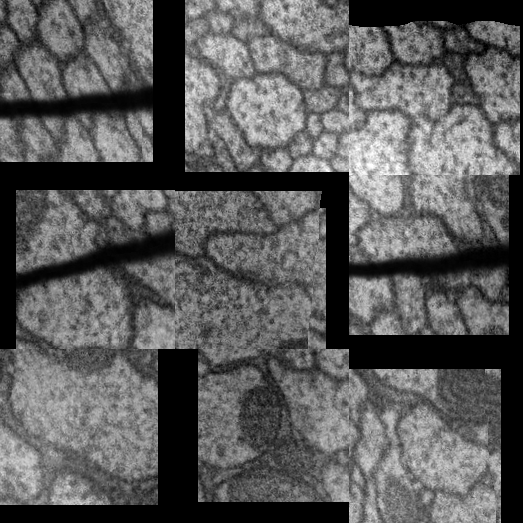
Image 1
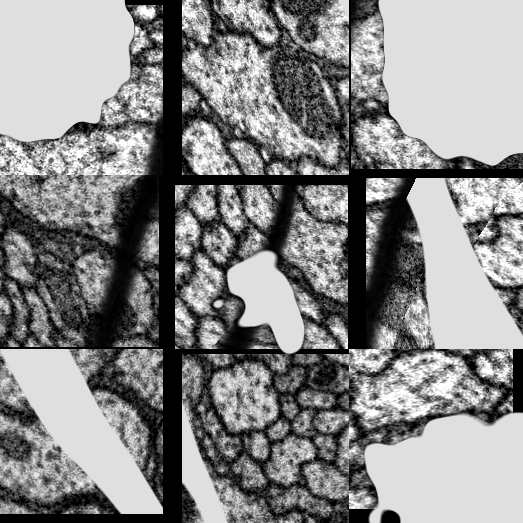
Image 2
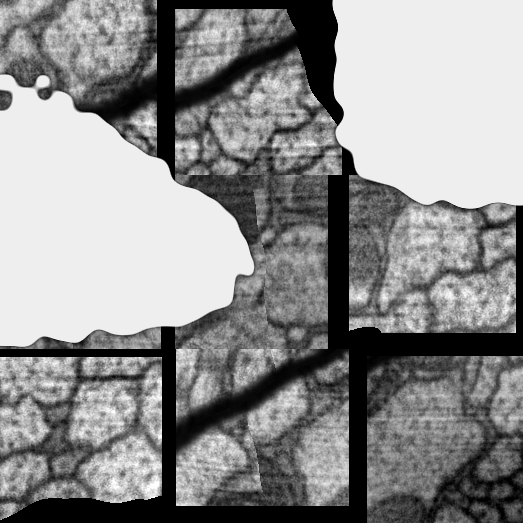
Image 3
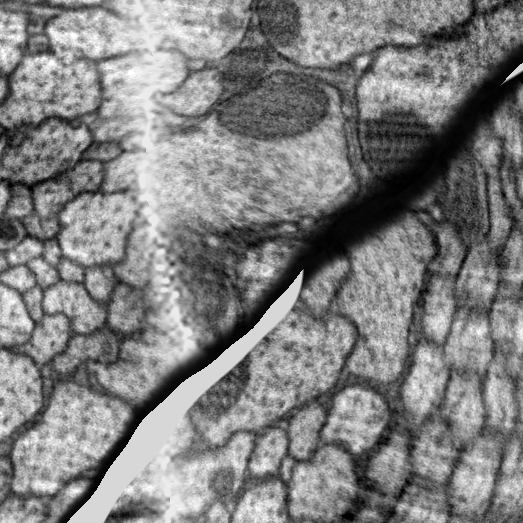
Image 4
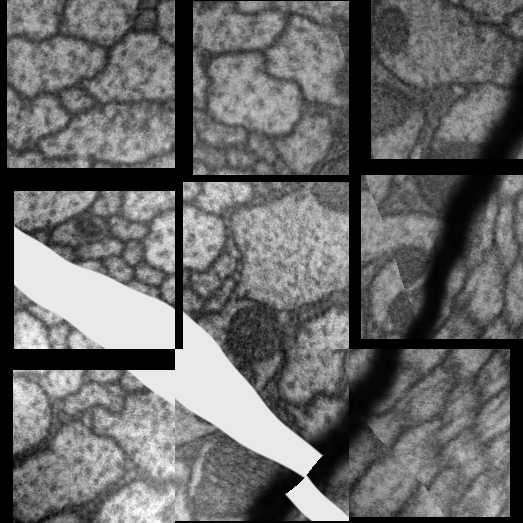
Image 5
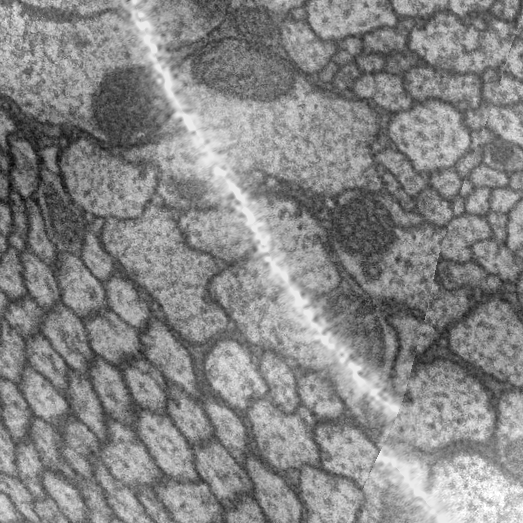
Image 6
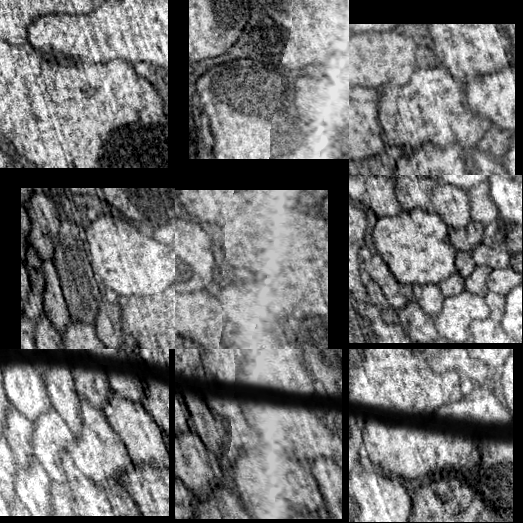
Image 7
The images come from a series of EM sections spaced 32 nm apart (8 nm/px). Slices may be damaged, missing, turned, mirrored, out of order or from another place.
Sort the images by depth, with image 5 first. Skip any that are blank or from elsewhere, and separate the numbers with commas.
5, 2, 7, 4, 6, 3, 1

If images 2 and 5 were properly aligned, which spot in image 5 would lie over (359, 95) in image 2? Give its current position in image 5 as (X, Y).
(343, 285)

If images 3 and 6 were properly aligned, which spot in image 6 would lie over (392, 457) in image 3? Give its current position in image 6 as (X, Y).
(283, 133)

